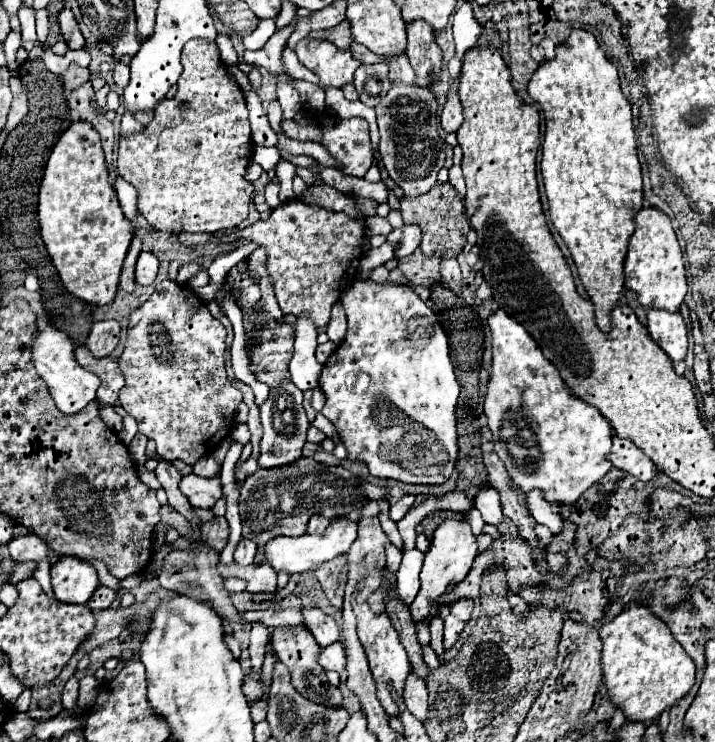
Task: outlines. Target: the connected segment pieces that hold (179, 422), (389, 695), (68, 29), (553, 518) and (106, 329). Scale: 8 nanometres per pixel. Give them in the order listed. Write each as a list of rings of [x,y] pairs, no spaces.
[[[164,280],[154,294],[130,314],[126,348],[118,360],[126,378],[120,390],[120,406],[138,422],[138,430],[156,442],[156,452],[166,460],[182,460],[194,466],[202,456],[212,454],[230,434],[234,412],[242,402],[242,392],[234,388],[224,370],[226,328],[216,320],[192,288]]]
[[[352,602],[352,608],[354,608],[354,614],[358,618],[358,638],[366,650],[366,656],[368,656],[368,664],[370,664],[370,672],[372,672],[372,678],[376,682],[376,694],[378,694],[378,700],[380,704],[384,706],[388,718],[398,718],[398,704],[396,700],[402,698],[402,690],[404,690],[404,684],[406,684],[406,678],[410,674],[410,660],[408,660],[408,654],[404,650],[404,646],[400,644],[398,640],[398,632],[394,630],[394,626],[390,624],[390,618],[386,614],[372,614],[370,606],[368,604],[356,604]]]
[[[64,8],[58,16],[58,22],[60,22],[60,32],[62,32],[62,38],[66,40],[66,44],[72,48],[72,50],[80,50],[84,48],[84,36],[76,24],[76,18],[72,14],[70,8]]]
[[[532,490],[528,492],[528,508],[532,512],[532,516],[538,520],[538,524],[544,524],[550,528],[552,534],[560,534],[564,520],[560,516],[560,512],[542,498],[540,490]]]
[[[104,320],[92,326],[86,346],[96,358],[102,358],[108,356],[118,346],[118,338],[120,338],[120,324],[116,320]]]

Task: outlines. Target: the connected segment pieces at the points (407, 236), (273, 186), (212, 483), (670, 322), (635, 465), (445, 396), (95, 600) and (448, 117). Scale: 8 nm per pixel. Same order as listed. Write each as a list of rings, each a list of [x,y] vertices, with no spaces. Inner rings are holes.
[[[402,226],[388,234],[388,244],[394,248],[396,258],[410,256],[422,242],[422,230],[418,226]]]
[[[274,178],[274,180],[270,180],[268,182],[268,186],[266,186],[266,202],[268,202],[268,206],[274,210],[278,204],[280,204],[280,200],[278,200],[278,192],[280,192],[280,182],[278,182],[278,178]]]
[[[188,474],[180,482],[180,490],[194,508],[204,510],[210,510],[222,498],[220,478],[202,478],[196,474]]]
[[[648,310],[648,332],[652,340],[672,358],[672,362],[680,362],[688,352],[688,330],[684,318],[666,310]]]
[[[614,436],[614,444],[612,444],[608,458],[610,458],[612,466],[636,476],[642,482],[650,482],[660,472],[638,446],[634,446],[630,440],[622,440],[618,436]]]
[[[356,280],[352,282],[342,298],[340,298],[344,310],[346,310],[346,320],[348,320],[348,334],[344,342],[334,350],[334,354],[328,358],[328,362],[322,368],[320,376],[320,388],[326,396],[326,404],[322,414],[338,428],[340,438],[348,450],[350,460],[364,462],[370,470],[372,476],[378,478],[394,478],[406,484],[444,484],[458,460],[458,434],[456,434],[456,404],[460,396],[460,386],[454,374],[454,366],[450,362],[450,348],[448,348],[448,338],[442,330],[442,326],[436,320],[436,314],[416,296],[416,292],[410,286],[392,286],[392,284],[374,284],[372,280]]]
[[[100,586],[100,588],[94,592],[94,596],[90,598],[88,606],[90,606],[92,610],[106,610],[106,608],[110,608],[110,606],[112,606],[114,598],[116,598],[116,592],[114,592],[112,588]]]
[[[448,96],[448,102],[440,114],[440,124],[444,128],[444,132],[456,132],[462,126],[462,106],[460,106],[460,98],[458,96]]]

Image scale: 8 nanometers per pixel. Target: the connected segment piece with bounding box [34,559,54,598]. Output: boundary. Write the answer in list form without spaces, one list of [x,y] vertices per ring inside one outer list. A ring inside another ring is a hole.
[[[48,559],[38,562],[35,566],[34,578],[38,580],[45,594],[52,598],[54,597],[54,593],[51,585],[50,568],[51,563]]]

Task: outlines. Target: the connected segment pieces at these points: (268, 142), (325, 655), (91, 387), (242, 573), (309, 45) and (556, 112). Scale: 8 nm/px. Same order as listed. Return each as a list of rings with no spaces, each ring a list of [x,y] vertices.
[[[248,92],[246,94],[246,102],[248,102],[248,110],[250,110],[253,144],[258,146],[276,146],[278,144],[278,136],[268,124],[268,118],[266,118],[266,112],[262,108],[262,102],[260,102],[258,94],[256,92]]]
[[[336,642],[336,644],[328,646],[328,648],[324,648],[320,652],[320,664],[322,664],[324,670],[334,670],[334,672],[342,674],[344,668],[346,668],[346,654],[344,654],[342,644]]]
[[[42,324],[38,328],[38,334],[34,336],[34,342],[32,342],[32,364],[34,364],[36,372],[42,376],[42,380],[48,384],[50,394],[60,412],[76,414],[82,408],[86,408],[92,400],[96,400],[96,390],[100,386],[100,378],[94,376],[92,372],[84,370],[76,362],[74,344],[62,330],[56,330],[48,324]]]
[[[218,564],[218,572],[222,574],[222,578],[232,578],[232,576],[238,576],[238,578],[244,578],[248,582],[248,592],[276,592],[278,588],[278,582],[276,582],[276,572],[270,564],[260,564],[260,566],[238,566],[238,564],[230,564],[230,566],[224,566],[224,564]]]
[[[302,38],[296,44],[296,54],[324,86],[342,88],[346,82],[352,82],[354,70],[360,66],[360,62],[352,58],[350,50],[340,50],[330,40],[320,38]]]
[[[572,30],[572,34],[568,36],[568,40],[564,44],[560,44],[556,48],[556,58],[554,60],[546,60],[540,64],[540,68],[534,72],[530,84],[528,84],[528,94],[542,106],[544,110],[544,118],[546,118],[546,134],[544,134],[544,148],[542,148],[542,162],[540,162],[540,172],[544,178],[544,186],[546,186],[546,196],[548,196],[548,204],[550,204],[550,220],[554,222],[558,234],[562,236],[564,244],[568,246],[572,260],[578,268],[578,276],[596,308],[596,324],[602,332],[610,332],[612,324],[610,324],[610,314],[614,310],[614,306],[618,306],[622,292],[624,292],[624,258],[626,258],[626,250],[628,250],[628,240],[630,234],[634,234],[634,214],[638,214],[638,210],[642,210],[642,172],[640,172],[640,162],[638,162],[638,150],[636,150],[636,134],[632,128],[632,106],[628,102],[628,98],[622,94],[620,88],[620,76],[618,76],[618,68],[606,58],[604,50],[600,48],[600,44],[596,42],[592,32],[586,30]]]

